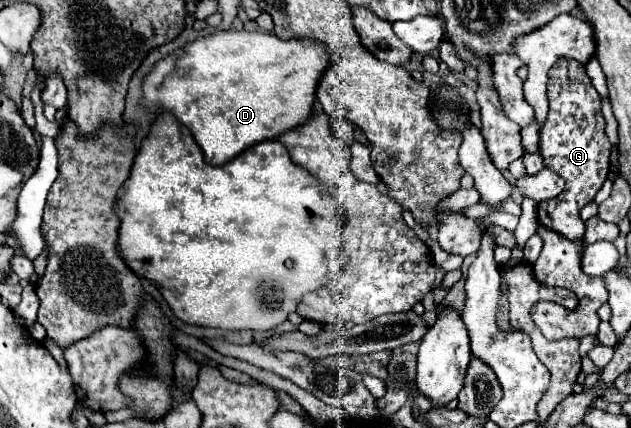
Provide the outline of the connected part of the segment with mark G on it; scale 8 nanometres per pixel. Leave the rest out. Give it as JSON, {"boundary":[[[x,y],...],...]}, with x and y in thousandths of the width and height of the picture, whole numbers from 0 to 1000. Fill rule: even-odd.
{"boundary":[[[887,136],[887,145],[881,145],[868,168],[868,238],[868,276],[856,308],[856,360],[872,397],[894,411],[897,439],[887,458],[853,477],[853,519],[897,561],[919,565],[926,551],[919,486],[941,467],[967,402],[970,341],[957,308],[954,238],[929,173],[929,159],[900,136]]]}

